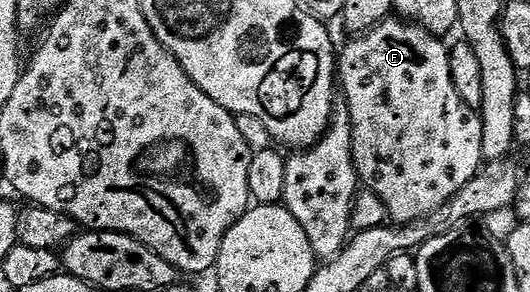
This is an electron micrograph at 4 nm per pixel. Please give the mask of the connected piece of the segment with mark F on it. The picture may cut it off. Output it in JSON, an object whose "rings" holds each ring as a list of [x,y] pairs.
{"rings":[[[392,16],[387,21],[382,22],[379,26],[374,26],[372,30],[367,31],[350,39],[352,42],[347,47],[340,49],[337,54],[337,82],[341,87],[341,98],[347,101],[345,112],[351,118],[351,135],[353,136],[353,158],[355,160],[355,171],[359,173],[360,183],[366,189],[371,190],[377,196],[381,196],[381,204],[385,204],[387,217],[395,224],[408,224],[410,222],[420,222],[423,218],[436,214],[444,204],[451,200],[451,197],[469,180],[473,180],[476,174],[480,173],[484,165],[483,156],[483,120],[476,111],[471,110],[457,96],[457,88],[453,88],[453,76],[449,60],[451,51],[448,43],[442,37],[430,34],[424,26],[408,24],[398,17]]]}

